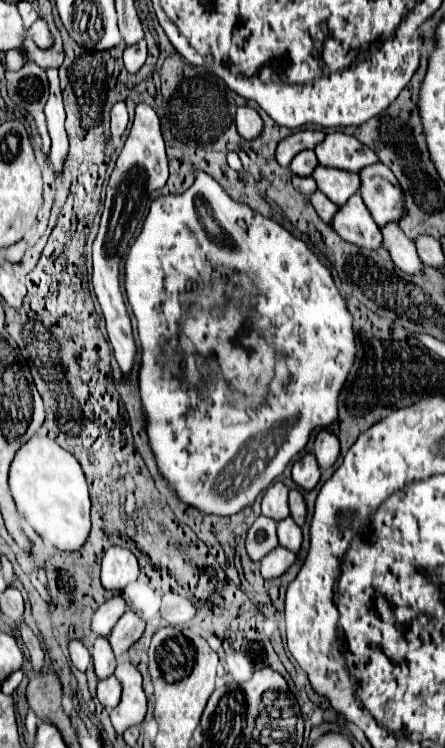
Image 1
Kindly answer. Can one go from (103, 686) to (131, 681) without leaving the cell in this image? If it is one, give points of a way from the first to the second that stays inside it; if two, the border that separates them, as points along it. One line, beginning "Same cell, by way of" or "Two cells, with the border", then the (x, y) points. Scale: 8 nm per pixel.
Two cells, with the border (109, 712), (118, 705), (122, 694), (121, 683), (114, 674)

